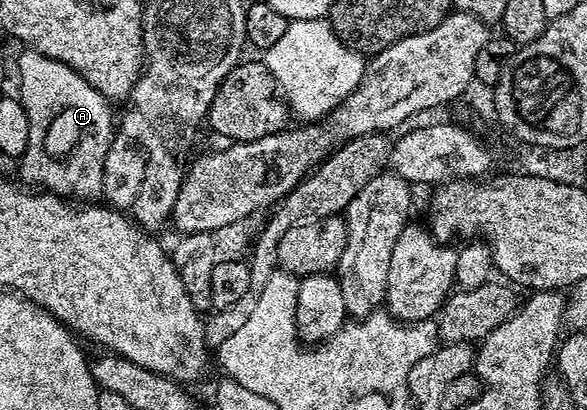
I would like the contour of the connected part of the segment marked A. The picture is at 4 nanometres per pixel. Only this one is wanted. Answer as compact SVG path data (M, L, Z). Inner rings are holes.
M24 50L20 56L20 92L18 99L24 103L24 109L28 111L30 118L30 136L36 136L30 140L30 146L26 146L24 155L19 157L18 164L28 164L32 168L34 164L34 178L36 183L42 180L52 180L52 182L66 182L68 198L71 198L76 192L92 192L90 202L95 201L103 193L103 164L106 162L107 150L111 145L114 133L114 118L112 122L113 105L105 98L101 92L94 90L90 82L86 82L77 74L69 64L54 62L49 56L43 56L40 52ZM40 120L46 120L44 130L48 132L46 136L50 140L44 140L40 144ZM70 156L72 162L66 162L64 158ZM80 158L80 168L78 174L74 172L74 162Z

